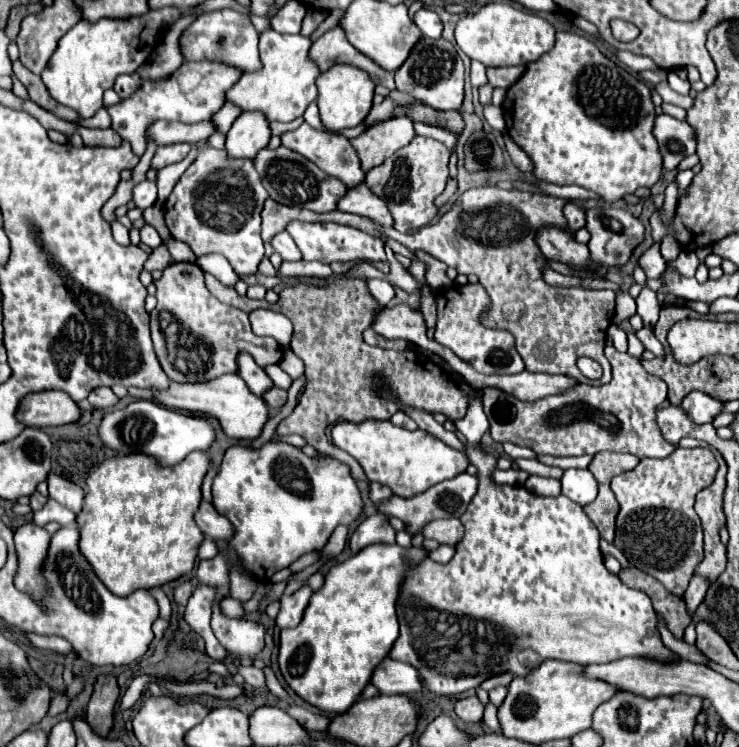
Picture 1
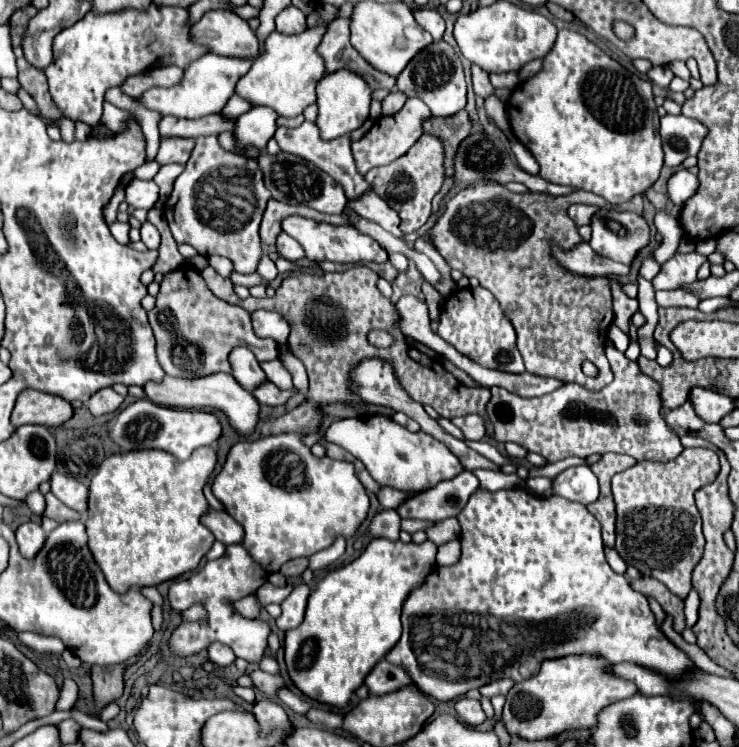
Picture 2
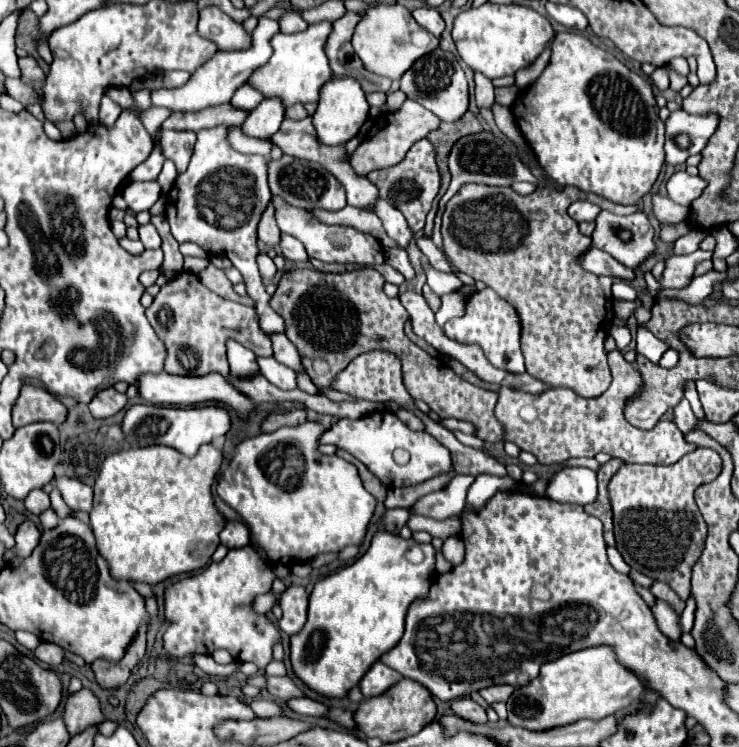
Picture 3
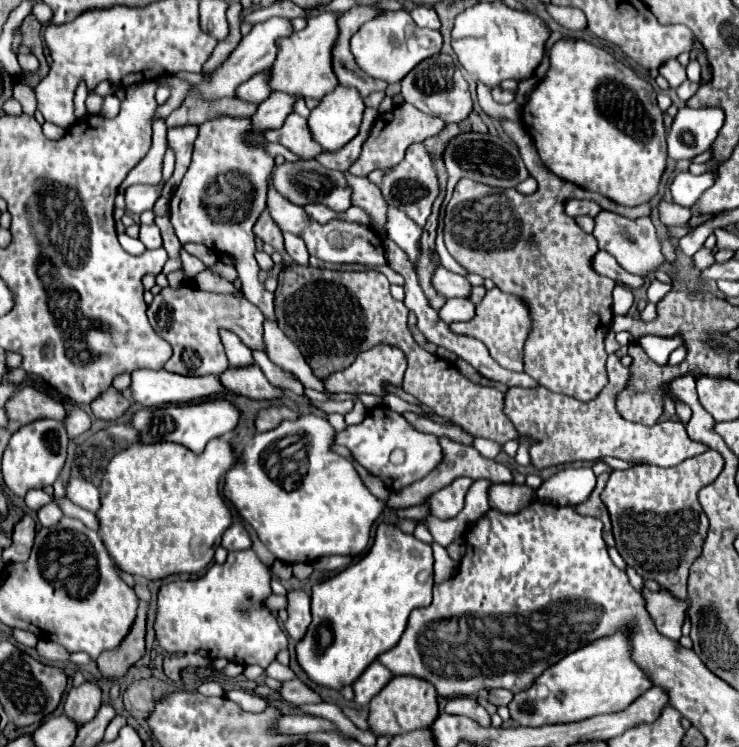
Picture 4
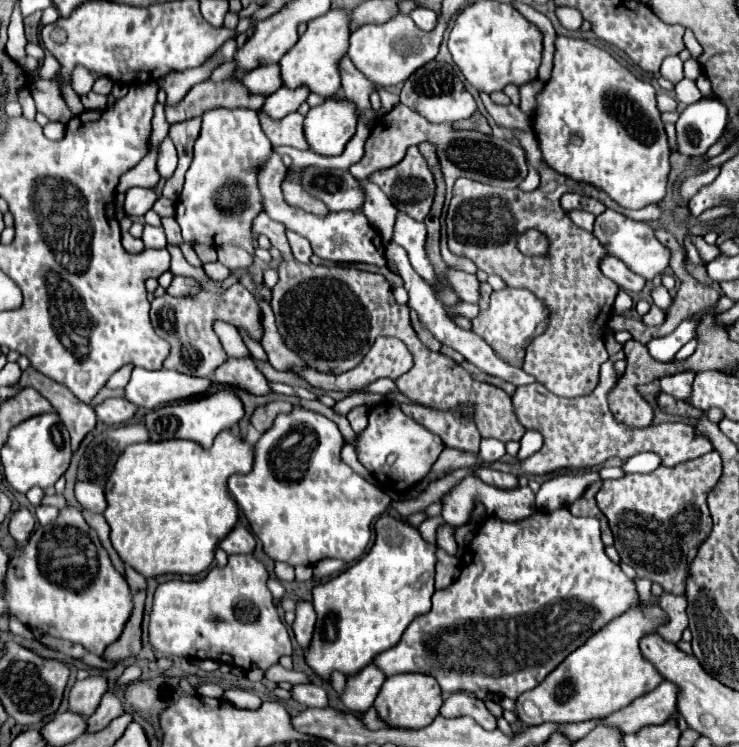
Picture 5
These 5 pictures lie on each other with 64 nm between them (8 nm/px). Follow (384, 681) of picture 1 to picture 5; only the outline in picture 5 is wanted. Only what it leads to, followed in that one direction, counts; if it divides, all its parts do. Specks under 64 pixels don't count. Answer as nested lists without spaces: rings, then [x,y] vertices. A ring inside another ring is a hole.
[[[368,664],[356,676],[348,678],[346,692],[340,696],[344,706],[350,712],[366,712],[372,706],[384,680],[386,680],[386,674],[376,664]]]

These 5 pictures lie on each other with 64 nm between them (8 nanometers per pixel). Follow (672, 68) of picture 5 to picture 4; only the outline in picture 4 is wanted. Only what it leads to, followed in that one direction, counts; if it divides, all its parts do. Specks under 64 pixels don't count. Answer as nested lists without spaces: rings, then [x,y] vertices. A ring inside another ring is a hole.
[[[668,60],[666,64],[660,66],[660,74],[668,80],[670,88],[676,90],[684,80],[686,80],[686,72],[684,68],[678,64],[678,60]]]

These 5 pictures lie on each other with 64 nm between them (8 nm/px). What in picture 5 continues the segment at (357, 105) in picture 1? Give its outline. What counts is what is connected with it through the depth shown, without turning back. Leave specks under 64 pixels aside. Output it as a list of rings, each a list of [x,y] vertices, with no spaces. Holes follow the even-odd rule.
[[[328,98],[322,106],[310,108],[304,120],[304,134],[312,152],[324,156],[342,154],[358,124],[356,102],[348,98]]]

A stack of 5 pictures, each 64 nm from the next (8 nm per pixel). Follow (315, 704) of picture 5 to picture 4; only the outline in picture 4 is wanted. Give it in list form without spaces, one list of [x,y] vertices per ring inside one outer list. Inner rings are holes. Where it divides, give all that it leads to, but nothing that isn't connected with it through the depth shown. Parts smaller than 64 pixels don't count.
[[[288,680],[282,682],[282,686],[278,688],[278,694],[282,696],[282,700],[298,706],[298,704],[306,704],[306,702],[320,702],[318,694],[314,694],[306,684],[302,684],[300,680]]]

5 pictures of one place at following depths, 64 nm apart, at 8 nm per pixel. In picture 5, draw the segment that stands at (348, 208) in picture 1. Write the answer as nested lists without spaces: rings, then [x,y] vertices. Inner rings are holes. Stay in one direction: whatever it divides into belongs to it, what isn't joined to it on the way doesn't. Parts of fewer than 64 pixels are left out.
[[[398,212],[396,214],[396,228],[392,232],[392,240],[396,244],[400,244],[406,252],[408,258],[414,266],[414,270],[430,284],[438,284],[438,276],[434,274],[428,258],[426,258],[426,250],[424,250],[424,242],[426,242],[426,226],[422,222],[412,220],[408,214]]]

